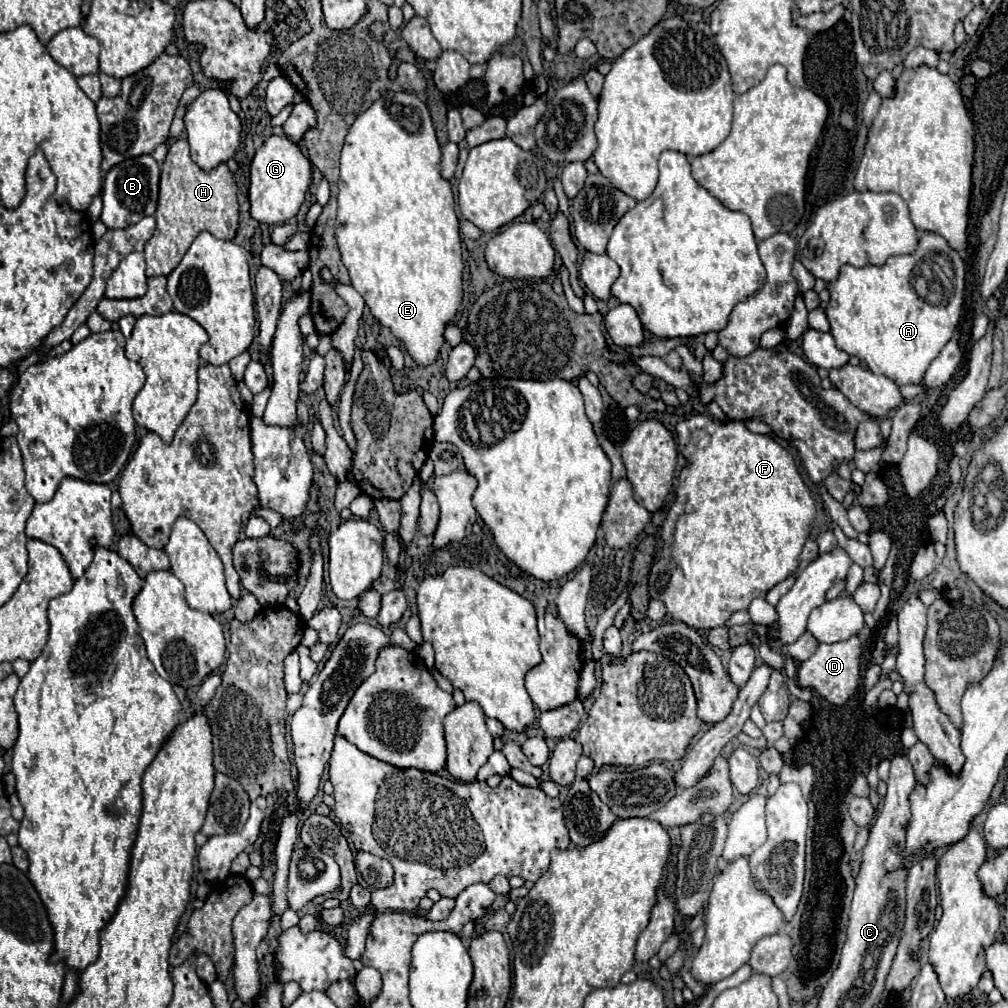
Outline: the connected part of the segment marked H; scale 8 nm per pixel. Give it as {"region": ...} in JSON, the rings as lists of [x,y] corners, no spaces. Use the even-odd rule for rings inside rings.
{"region":[[[184,137],[176,139],[168,147],[166,161],[160,175],[160,197],[156,209],[156,229],[144,247],[146,255],[146,275],[170,275],[182,261],[192,241],[200,231],[208,231],[218,239],[234,239],[238,229],[238,199],[236,181],[226,163],[204,171],[192,159],[188,151],[188,141]]]}

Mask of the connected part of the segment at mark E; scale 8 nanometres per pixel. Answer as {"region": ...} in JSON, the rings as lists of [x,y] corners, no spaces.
{"region":[[[388,91],[378,101],[374,101],[368,111],[364,111],[362,115],[356,117],[356,121],[348,129],[346,143],[342,147],[338,189],[340,189],[340,193],[338,193],[336,241],[338,241],[340,255],[342,255],[342,263],[346,265],[348,273],[350,273],[352,287],[364,297],[364,301],[370,307],[372,315],[382,325],[390,327],[390,331],[404,343],[406,351],[412,355],[412,359],[418,365],[434,363],[436,357],[438,357],[438,351],[440,351],[440,347],[444,343],[444,337],[442,337],[444,327],[446,327],[448,321],[454,319],[454,315],[456,315],[456,311],[460,307],[460,301],[462,301],[462,269],[464,269],[464,263],[462,263],[462,247],[460,247],[460,235],[458,235],[458,217],[456,217],[456,211],[454,211],[454,195],[452,195],[450,183],[440,177],[440,145],[436,141],[430,111],[428,111],[426,103],[416,97],[416,93]]]}

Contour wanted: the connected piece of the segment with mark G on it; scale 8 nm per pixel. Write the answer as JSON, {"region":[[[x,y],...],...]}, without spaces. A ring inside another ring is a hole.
{"region":[[[284,135],[268,137],[256,149],[256,155],[250,165],[250,187],[248,187],[250,217],[266,225],[280,225],[282,221],[292,219],[304,201],[310,177],[312,177],[312,163],[304,157],[298,145],[294,145]]]}

